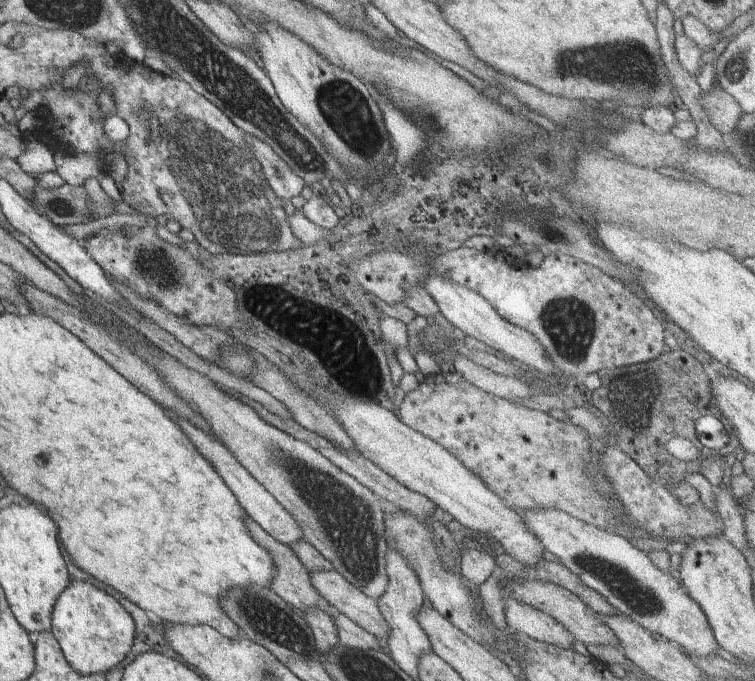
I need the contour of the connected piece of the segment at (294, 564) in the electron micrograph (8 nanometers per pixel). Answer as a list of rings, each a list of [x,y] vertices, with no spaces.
[[[246,516],[243,521],[250,536],[256,540],[261,547],[264,547],[264,550],[267,550],[271,554],[275,564],[275,574],[270,581],[270,588],[278,594],[280,598],[283,598],[288,604],[295,607],[302,615],[305,614],[308,607],[320,607],[334,619],[338,612],[336,612],[336,610],[334,610],[312,586],[309,577],[310,570],[305,565],[301,564],[301,560],[293,553],[293,550],[288,545],[278,542],[274,537],[271,537],[270,534],[268,534],[257,522],[254,522],[252,518]]]

